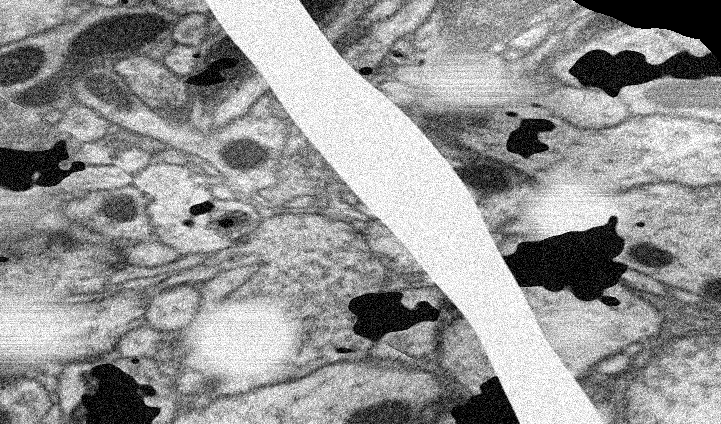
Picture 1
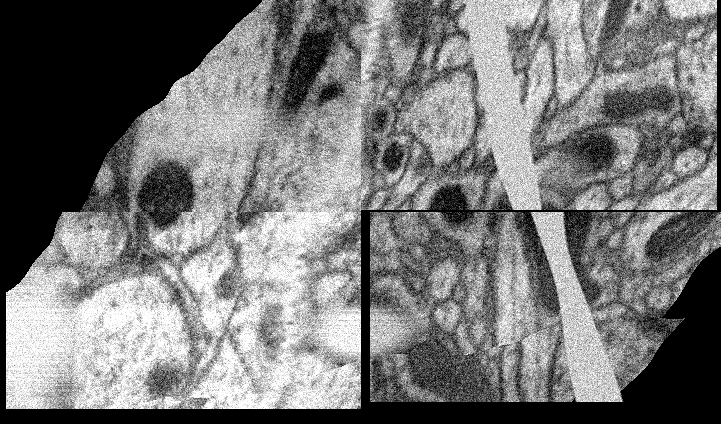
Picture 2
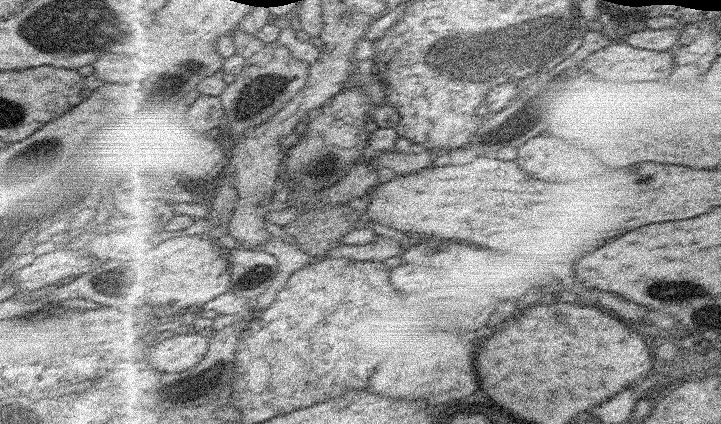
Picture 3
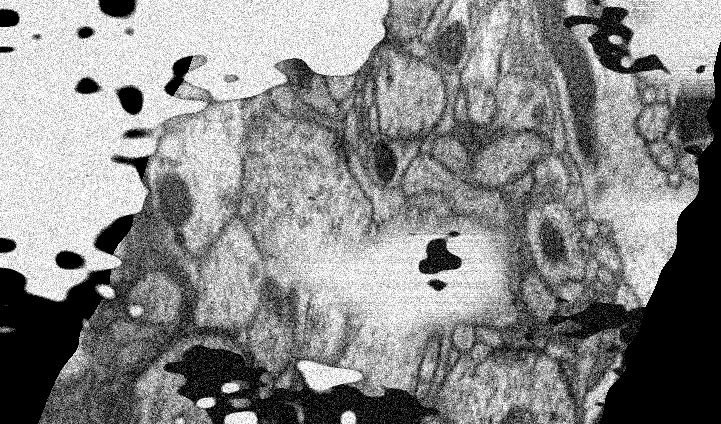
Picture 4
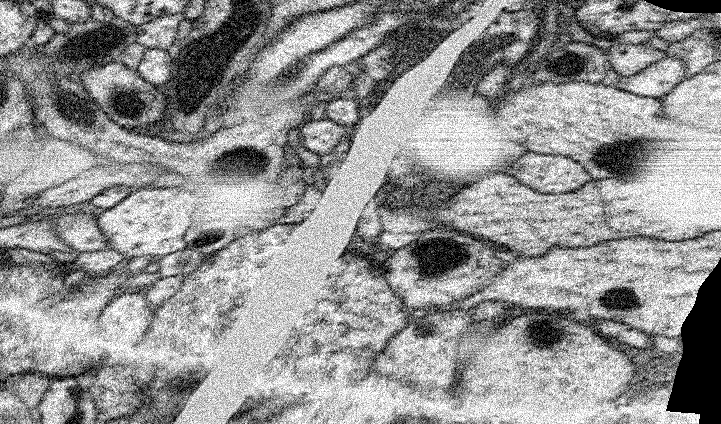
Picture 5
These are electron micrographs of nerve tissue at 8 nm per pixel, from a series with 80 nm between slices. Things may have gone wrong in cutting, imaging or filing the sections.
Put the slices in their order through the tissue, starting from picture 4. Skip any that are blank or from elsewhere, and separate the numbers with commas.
4, 3, 1, 5, 2

